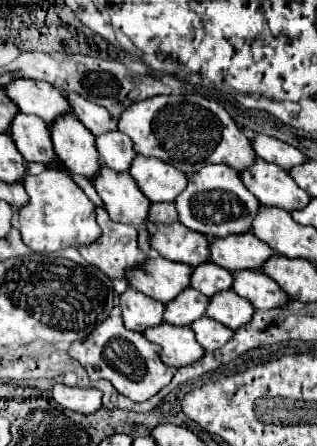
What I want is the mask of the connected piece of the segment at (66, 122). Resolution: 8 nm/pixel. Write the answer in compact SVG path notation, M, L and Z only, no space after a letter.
M73 113L57 117L51 127L51 141L57 159L73 173L91 179L99 171L99 153L93 133Z

